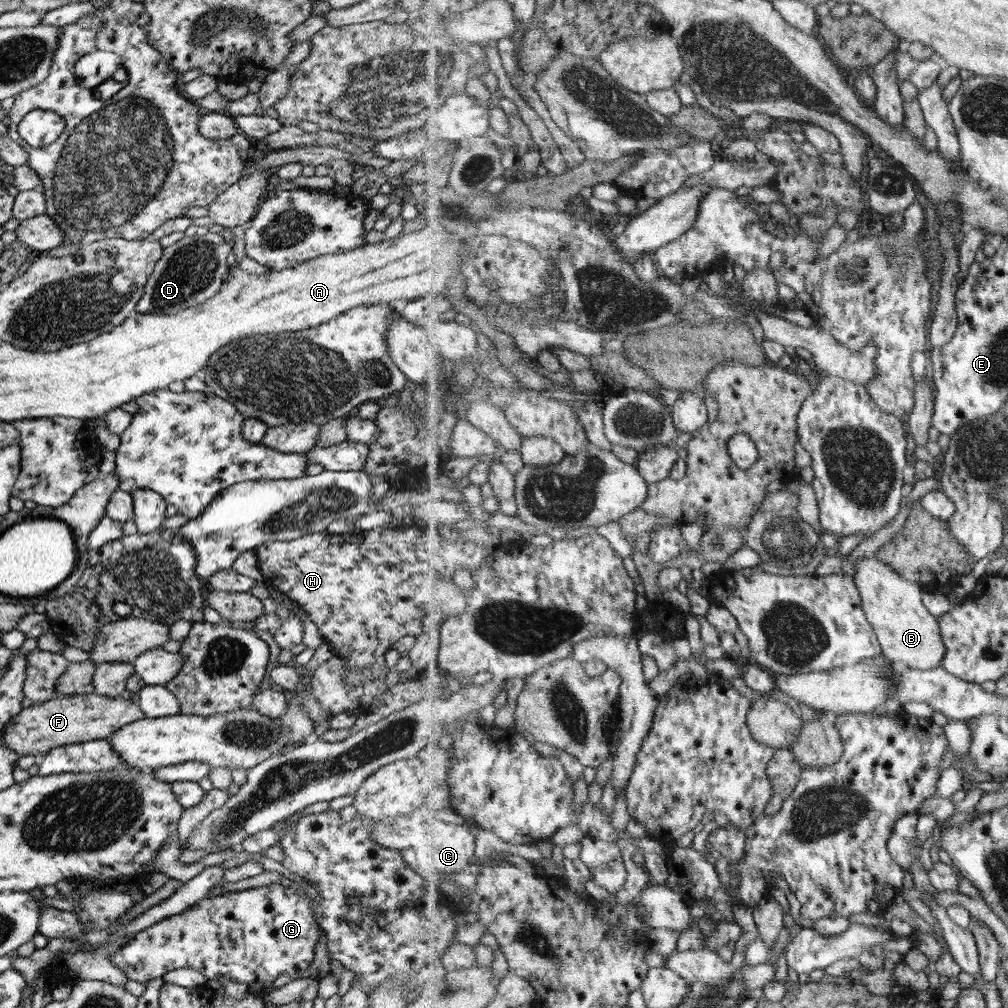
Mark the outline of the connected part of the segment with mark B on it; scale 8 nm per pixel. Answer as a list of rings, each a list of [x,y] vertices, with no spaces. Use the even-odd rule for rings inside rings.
[[[876,555],[871,558],[862,558],[855,565],[855,569],[854,581],[858,584],[862,596],[862,607],[882,644],[882,654],[892,662],[898,662],[913,669],[931,670],[941,666],[946,655],[946,644],[938,617],[933,616],[921,600],[922,588],[915,581],[901,576],[890,564],[880,561]]]

